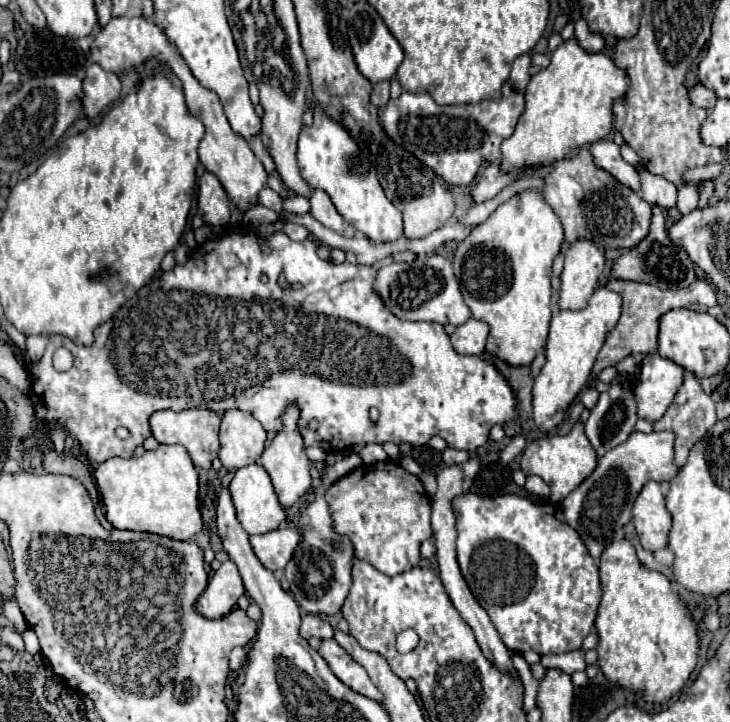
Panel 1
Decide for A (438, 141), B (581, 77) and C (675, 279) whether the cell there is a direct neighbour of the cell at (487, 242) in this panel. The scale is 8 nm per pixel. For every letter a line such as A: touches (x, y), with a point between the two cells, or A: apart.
A: apart
B: apart
C: apart

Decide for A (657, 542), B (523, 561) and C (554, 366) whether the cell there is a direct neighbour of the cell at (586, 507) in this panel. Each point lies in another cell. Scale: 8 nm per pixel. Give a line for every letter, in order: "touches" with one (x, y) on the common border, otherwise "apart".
A: touches (640, 492)
B: touches (576, 533)
C: apart

